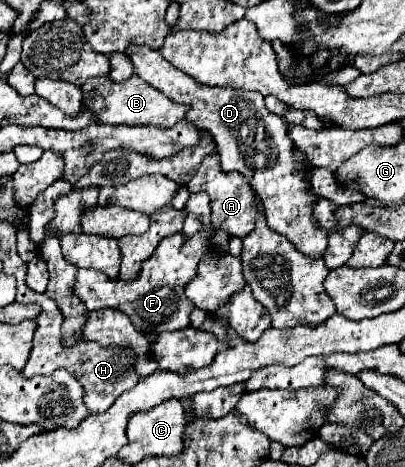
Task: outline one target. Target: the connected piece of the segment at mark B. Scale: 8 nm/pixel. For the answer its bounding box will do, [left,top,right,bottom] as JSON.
[81,76,187,128]

